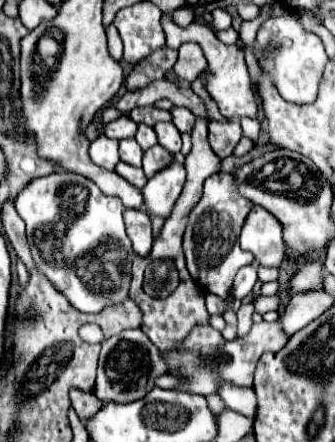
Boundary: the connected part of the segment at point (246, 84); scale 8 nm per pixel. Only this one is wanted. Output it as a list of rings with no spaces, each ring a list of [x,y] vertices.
[[[162,19],[162,27],[166,37],[180,37],[184,41],[194,41],[198,45],[202,45],[204,55],[208,59],[208,79],[206,79],[206,89],[210,93],[210,97],[218,103],[220,113],[226,119],[240,119],[240,117],[256,117],[258,113],[258,105],[256,105],[256,97],[252,93],[252,85],[250,85],[250,75],[248,75],[248,67],[244,61],[244,51],[238,45],[224,45],[218,41],[218,37],[214,35],[214,31],[208,25],[198,25],[198,23],[190,23],[186,29],[178,27],[174,21],[170,19]]]

